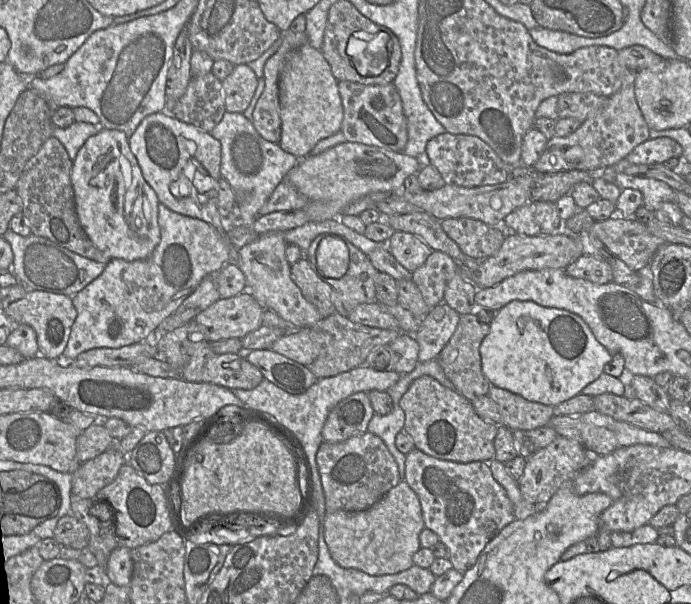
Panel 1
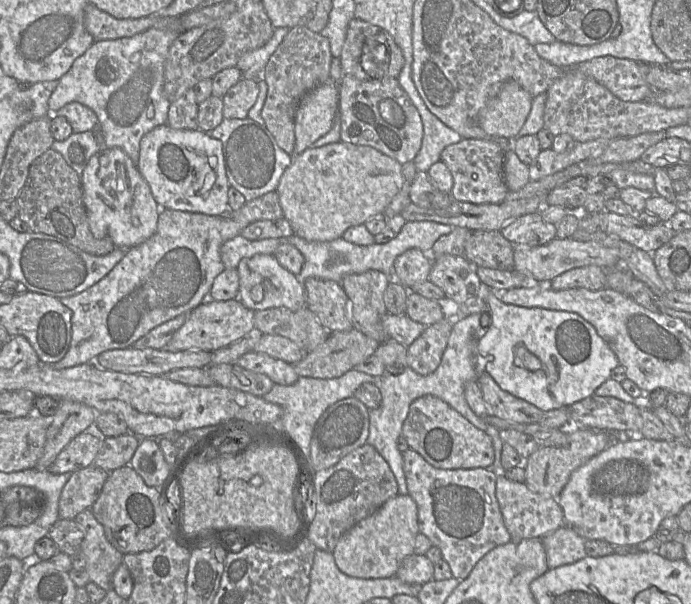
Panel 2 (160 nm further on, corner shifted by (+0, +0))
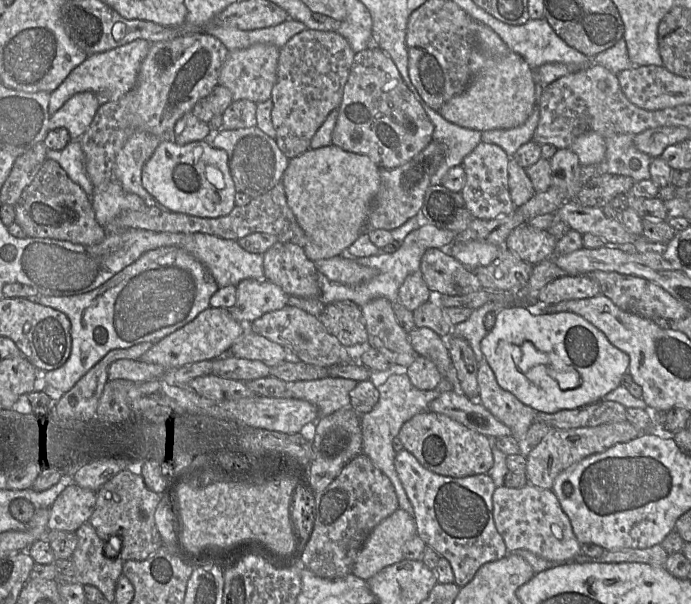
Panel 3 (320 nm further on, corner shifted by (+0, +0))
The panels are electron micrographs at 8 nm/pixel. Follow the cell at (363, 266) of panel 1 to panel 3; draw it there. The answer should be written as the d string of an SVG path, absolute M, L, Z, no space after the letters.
M380 297L363 305L361 311L368 334L367 345L380 351L392 366L410 366L418 354L397 321L393 304Z

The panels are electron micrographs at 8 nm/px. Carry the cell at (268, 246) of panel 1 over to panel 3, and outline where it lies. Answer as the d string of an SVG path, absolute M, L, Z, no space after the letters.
M244 279L237 285L237 301L229 308L231 316L244 325L249 325L262 315L284 308L289 295L279 286L254 279Z

